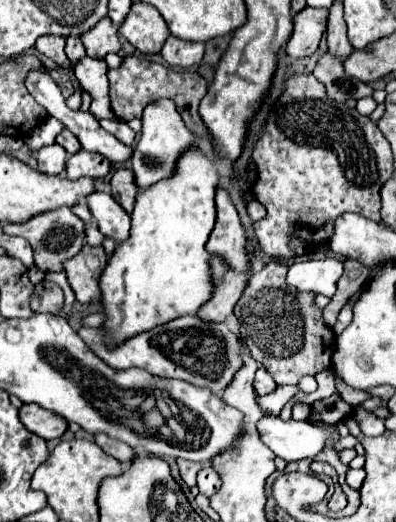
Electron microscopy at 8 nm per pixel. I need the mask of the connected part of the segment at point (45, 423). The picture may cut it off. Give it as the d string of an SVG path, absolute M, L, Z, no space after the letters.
M34 403L20 407L20 419L30 433L34 433L42 439L58 439L68 429L66 419L62 419L60 415L54 415L52 411L46 411L44 407L38 407Z

